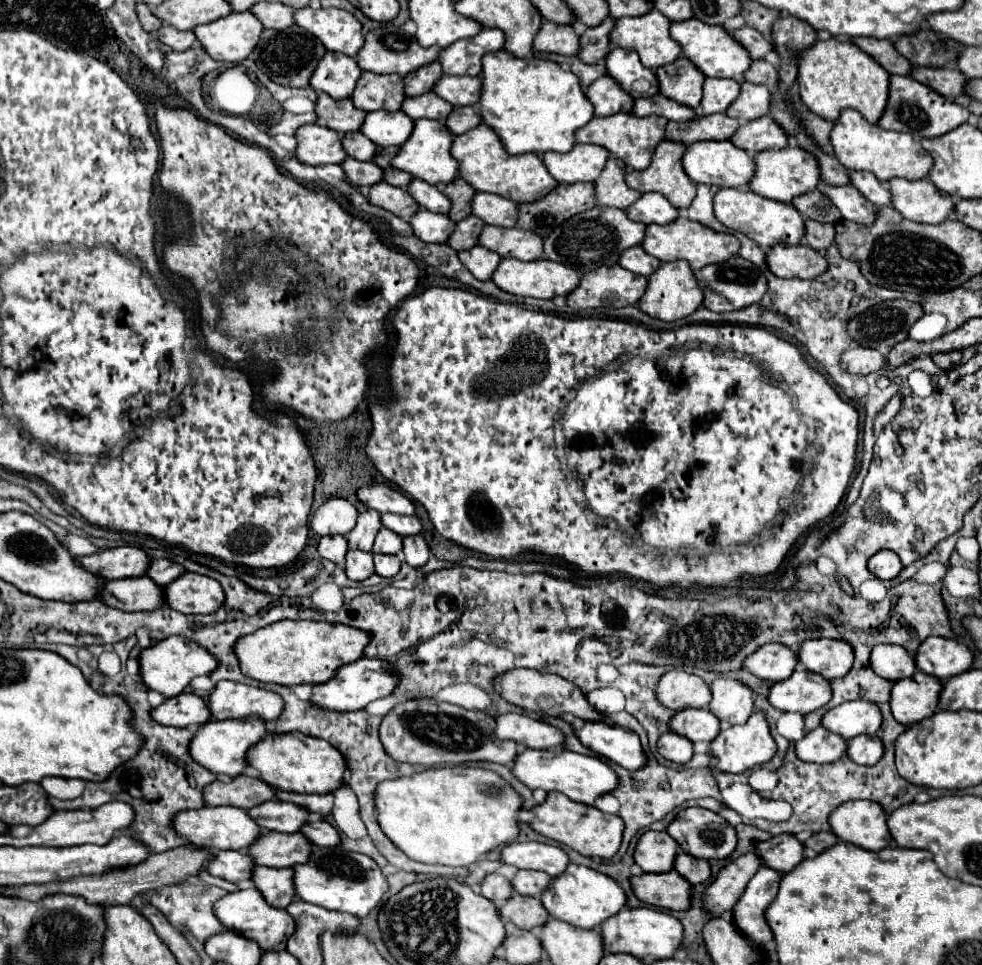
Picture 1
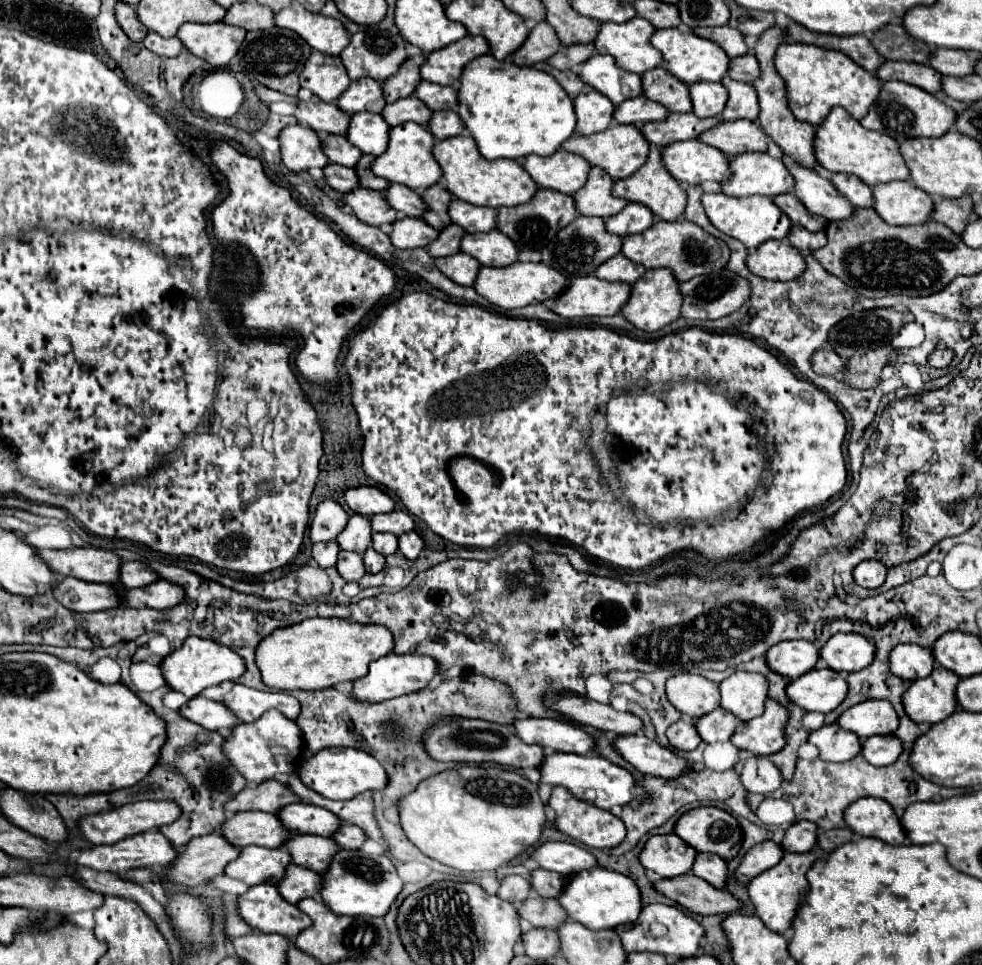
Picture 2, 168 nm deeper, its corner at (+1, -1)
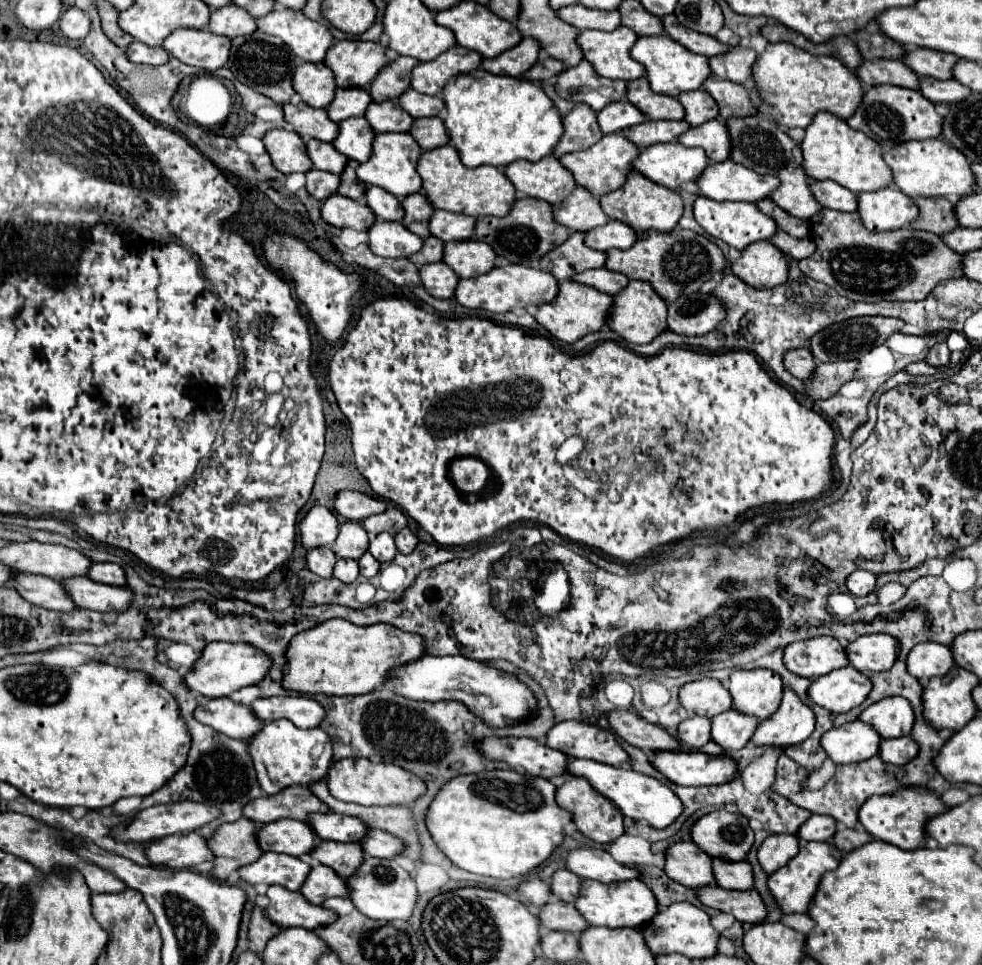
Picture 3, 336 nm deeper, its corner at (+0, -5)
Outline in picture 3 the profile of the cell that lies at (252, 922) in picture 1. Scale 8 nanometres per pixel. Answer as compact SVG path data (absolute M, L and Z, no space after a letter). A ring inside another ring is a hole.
M271 885L267 889L269 907L265 909L265 917L269 917L279 927L303 927L317 929L331 925L337 919L337 913L309 903L301 891L289 891L281 885Z

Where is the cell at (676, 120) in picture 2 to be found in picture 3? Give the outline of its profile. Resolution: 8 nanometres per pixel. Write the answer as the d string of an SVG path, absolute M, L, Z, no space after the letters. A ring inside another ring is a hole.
M645 121L641 125L629 127L623 131L623 135L635 143L639 149L645 149L655 143L671 143L677 141L681 133L691 129L687 121Z

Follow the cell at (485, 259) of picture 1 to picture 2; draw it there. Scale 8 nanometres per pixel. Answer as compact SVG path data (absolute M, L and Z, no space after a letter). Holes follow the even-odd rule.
M462 251L452 257L436 259L436 265L446 277L450 277L452 281L456 281L458 285L464 285L464 287L474 285L476 275L480 271L480 263L472 255L462 253Z

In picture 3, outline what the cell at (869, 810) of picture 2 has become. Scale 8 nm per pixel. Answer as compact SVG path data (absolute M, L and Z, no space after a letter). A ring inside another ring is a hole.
M903 787L897 789L897 793L891 795L873 795L865 805L859 809L859 821L861 825L877 839L897 845L899 849L921 849L927 843L925 827L931 817L937 817L945 813L949 807L941 801L941 797L927 789L921 791L921 787Z

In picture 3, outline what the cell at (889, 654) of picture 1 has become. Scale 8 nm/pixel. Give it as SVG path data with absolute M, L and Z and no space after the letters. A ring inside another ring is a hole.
M919 643L907 657L907 669L919 681L927 681L935 675L945 675L955 665L951 647L941 643Z

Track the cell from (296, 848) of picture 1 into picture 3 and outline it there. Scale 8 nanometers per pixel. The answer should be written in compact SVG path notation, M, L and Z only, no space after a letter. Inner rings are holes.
M323 841L313 853L313 859L321 861L323 865L329 865L331 869L335 869L335 873L339 873L339 877L351 877L359 865L365 859L365 851L361 843L329 843Z

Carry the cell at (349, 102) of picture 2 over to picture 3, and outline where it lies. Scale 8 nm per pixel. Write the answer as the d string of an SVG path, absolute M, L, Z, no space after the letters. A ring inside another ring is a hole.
M353 87L353 89L337 89L335 99L327 105L327 115L331 121L341 123L343 119L349 117L361 117L371 103L371 97L367 89Z

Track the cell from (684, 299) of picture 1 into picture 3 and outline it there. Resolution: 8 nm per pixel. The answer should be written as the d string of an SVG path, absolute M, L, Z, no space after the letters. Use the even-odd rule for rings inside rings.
M629 281L629 285L613 297L611 311L607 317L609 329L613 329L619 337L623 337L627 343L649 343L653 341L659 333L665 331L665 319L667 319L667 303L645 285L645 281Z

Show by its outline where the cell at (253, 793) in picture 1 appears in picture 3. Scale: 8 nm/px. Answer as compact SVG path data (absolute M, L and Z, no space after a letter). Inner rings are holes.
M289 787L277 793L277 797L261 797L249 801L243 807L247 819L265 825L269 819L297 819L307 821L311 813L329 813L329 807L319 801L307 787Z

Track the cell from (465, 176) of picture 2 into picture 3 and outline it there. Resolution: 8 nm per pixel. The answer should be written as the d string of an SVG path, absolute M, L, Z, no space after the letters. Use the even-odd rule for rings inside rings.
M451 145L437 147L433 151L425 151L417 161L417 173L423 181L421 189L433 209L443 209L449 213L461 213L469 217L505 217L509 213L509 205L513 205L517 191L509 185L509 179L497 167L481 167L481 169L465 169L457 151Z

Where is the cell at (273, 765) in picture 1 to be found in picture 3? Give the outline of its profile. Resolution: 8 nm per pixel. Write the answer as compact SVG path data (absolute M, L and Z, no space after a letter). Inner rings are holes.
M343 759L333 763L327 783L333 797L359 805L411 805L427 791L427 785L415 773L389 763L373 765L369 759Z

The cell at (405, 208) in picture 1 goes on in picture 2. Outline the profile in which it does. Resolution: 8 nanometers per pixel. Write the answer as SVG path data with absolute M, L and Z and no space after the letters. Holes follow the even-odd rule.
M358 187L350 191L344 199L344 203L356 213L356 217L368 225L384 225L396 221L398 213L392 209L384 197L384 193L374 191L374 189L364 189Z

